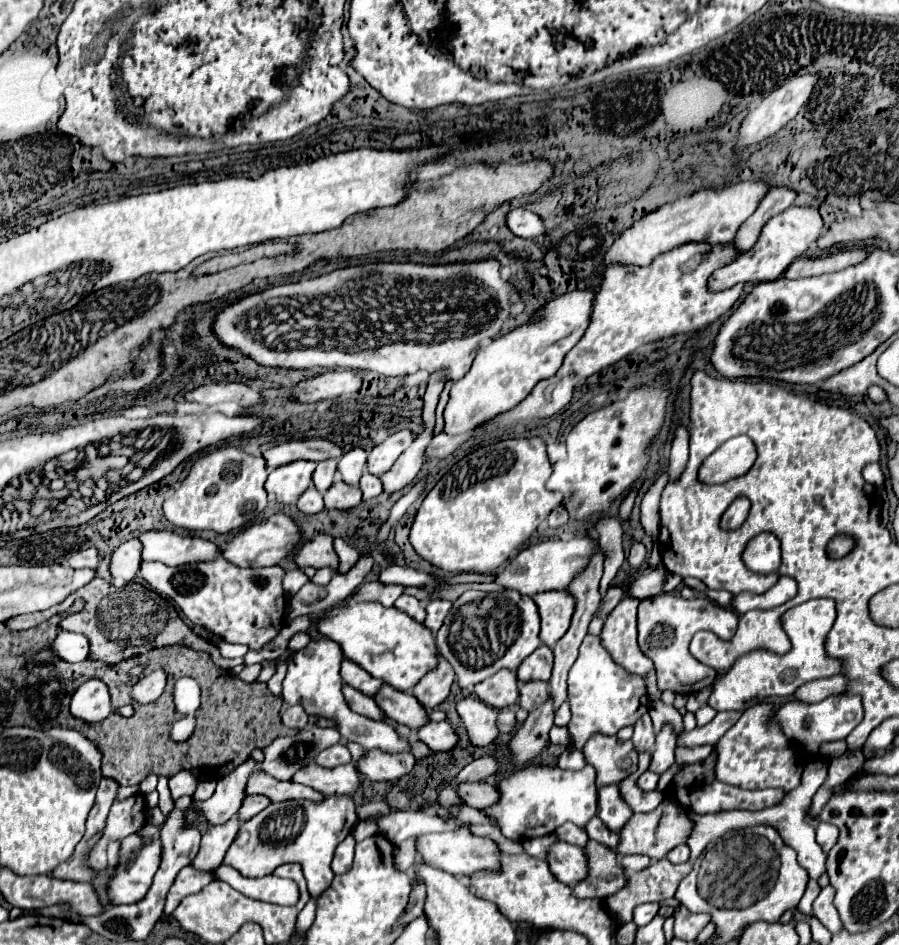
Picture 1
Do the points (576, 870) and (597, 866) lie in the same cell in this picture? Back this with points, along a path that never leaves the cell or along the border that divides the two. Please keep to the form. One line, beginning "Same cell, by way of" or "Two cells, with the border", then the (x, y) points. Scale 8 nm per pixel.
Two cells, with the border (572, 887), (574, 887), (574, 884), (576, 884), (576, 882), (583, 880), (587, 876), (588, 867), (586, 849)

